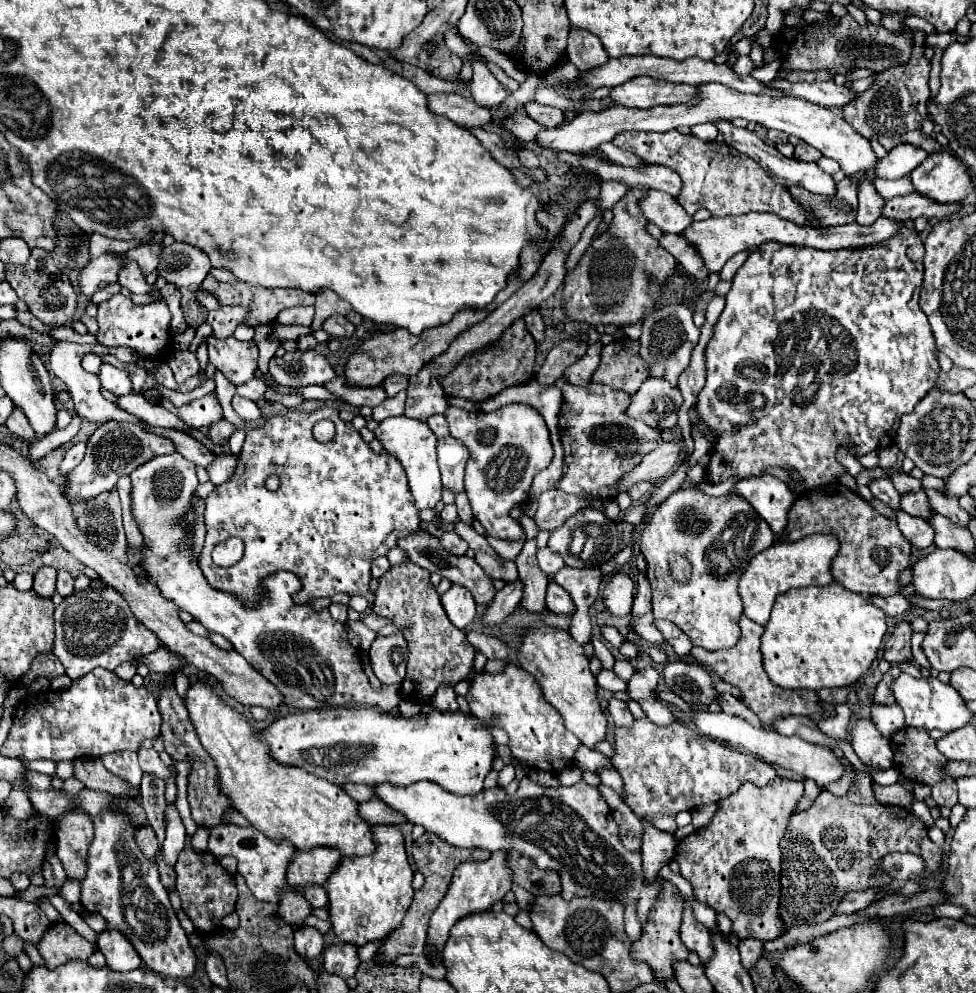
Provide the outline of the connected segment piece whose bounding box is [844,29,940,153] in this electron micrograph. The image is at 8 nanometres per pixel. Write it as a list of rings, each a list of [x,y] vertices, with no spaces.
[[[912,29],[912,55],[910,61],[904,65],[896,65],[890,69],[884,69],[880,73],[874,73],[876,81],[868,91],[864,91],[852,105],[844,107],[844,119],[864,137],[878,139],[884,149],[894,149],[898,143],[914,143],[918,147],[924,147],[928,153],[940,151],[940,145],[936,139],[926,135],[922,131],[922,121],[928,117],[928,101],[930,101],[930,89],[928,89],[928,73],[930,73],[930,59],[926,59],[926,33]]]

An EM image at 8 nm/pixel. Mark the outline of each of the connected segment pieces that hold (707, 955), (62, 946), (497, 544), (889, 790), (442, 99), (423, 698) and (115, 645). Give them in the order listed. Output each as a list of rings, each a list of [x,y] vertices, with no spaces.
[[[684,899],[684,915],[682,915],[682,927],[680,927],[682,943],[700,957],[702,965],[706,965],[712,959],[712,935],[710,931],[694,917],[692,903]]]
[[[58,923],[50,925],[48,933],[44,933],[38,951],[46,967],[56,969],[68,961],[86,961],[96,951],[96,945],[88,943],[68,923]]]
[[[486,537],[486,539],[490,543],[490,547],[496,549],[508,561],[514,561],[516,555],[518,555],[518,551],[524,545],[524,541],[504,541],[504,539],[492,539],[492,537]]]
[[[872,781],[872,789],[874,789],[874,797],[882,803],[882,805],[898,805],[898,807],[906,807],[910,809],[914,797],[910,791],[906,791],[902,785],[894,783],[890,787],[882,787],[876,781]]]
[[[436,93],[428,97],[428,105],[436,115],[444,115],[456,125],[474,129],[474,127],[484,127],[490,123],[492,115],[490,109],[476,105],[474,101],[468,101],[460,95],[446,95],[446,93]]]
[[[412,561],[392,565],[388,573],[380,577],[372,611],[388,619],[408,641],[408,671],[400,685],[404,699],[412,703],[428,703],[432,701],[438,685],[456,685],[470,675],[476,649],[466,641],[464,631],[450,623],[446,611],[442,609],[440,595],[430,581],[428,569]]]
[[[104,587],[104,591],[72,593],[56,607],[54,619],[54,655],[62,661],[66,675],[72,679],[90,673],[94,667],[114,671],[120,663],[134,661],[160,647],[158,637],[150,629],[140,625],[140,621],[136,621],[128,603],[112,587]]]

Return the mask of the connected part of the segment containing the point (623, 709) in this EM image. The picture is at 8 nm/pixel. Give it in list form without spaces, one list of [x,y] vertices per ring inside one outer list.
[[[610,699],[608,713],[610,713],[610,719],[612,719],[614,725],[618,725],[618,727],[626,727],[626,729],[632,729],[632,725],[634,725],[634,715],[630,713],[630,709],[628,709],[628,705],[626,705],[624,701]]]

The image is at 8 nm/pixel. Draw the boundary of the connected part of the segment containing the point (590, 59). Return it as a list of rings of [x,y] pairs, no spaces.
[[[576,27],[570,29],[566,53],[570,63],[574,63],[578,69],[584,69],[584,71],[608,61],[608,53],[604,51],[602,41],[596,35]]]

